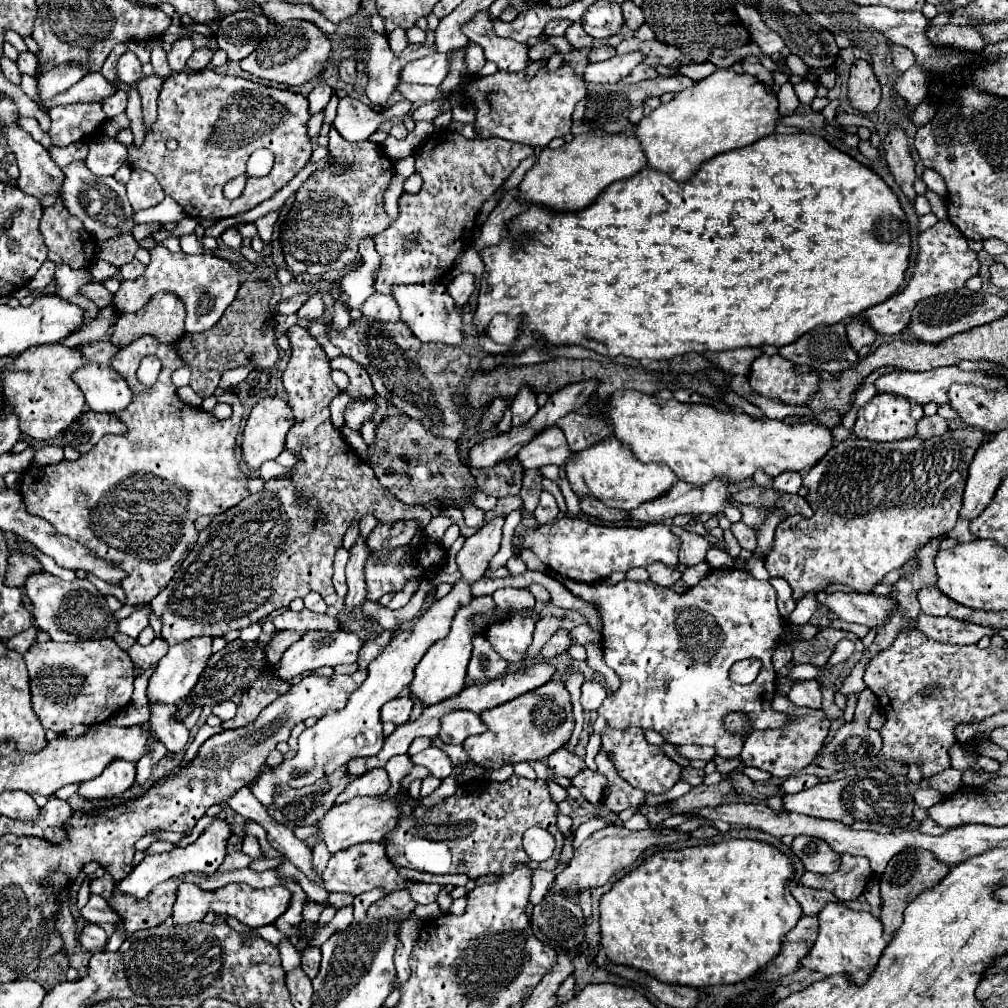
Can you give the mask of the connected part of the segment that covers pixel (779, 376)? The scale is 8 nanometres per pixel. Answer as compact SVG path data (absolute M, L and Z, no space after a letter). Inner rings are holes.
M760 355L748 375L752 391L772 401L806 405L820 385L820 373L798 373L796 365L780 355Z

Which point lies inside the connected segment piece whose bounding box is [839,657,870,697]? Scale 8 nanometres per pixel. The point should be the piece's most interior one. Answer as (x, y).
(853, 684)

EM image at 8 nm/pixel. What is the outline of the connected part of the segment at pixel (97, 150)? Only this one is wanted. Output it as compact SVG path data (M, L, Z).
M98 137L90 141L90 153L86 165L96 175L114 175L126 163L126 147L112 137Z

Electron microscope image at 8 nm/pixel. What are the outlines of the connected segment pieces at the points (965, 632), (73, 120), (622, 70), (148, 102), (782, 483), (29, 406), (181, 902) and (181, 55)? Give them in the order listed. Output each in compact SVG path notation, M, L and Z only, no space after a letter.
M920 613L916 627L928 635L928 639L932 641L940 641L940 643L960 643L960 645L972 645L978 643L980 637L994 635L992 627L982 627L970 621L960 621L954 617L934 617L934 615L926 615Z
M72 103L72 105L58 105L50 109L50 137L52 145L66 147L74 141L80 141L86 135L92 135L102 127L106 115L100 103Z
M632 51L626 55L616 55L608 61L590 63L584 71L584 79L588 83L618 83L630 75L630 71L642 63L646 55L642 51Z
M150 75L138 81L138 91L142 95L142 109L144 109L144 127L148 131L148 127L156 121L156 99L158 93L162 89L162 77L158 75Z
M782 471L776 479L774 479L774 489L780 491L788 491L788 493L796 493L802 485L802 473L800 471Z
M38 345L6 365L2 373L6 407L12 407L20 417L20 429L24 435L40 441L52 439L80 417L84 411L84 395L72 381L72 375L86 363L88 359L82 355L80 347L70 349L64 345Z
M180 883L176 891L176 903L174 903L174 913L172 919L178 925L192 923L192 921L202 921L206 913L216 913L216 915L230 915L236 917L242 925L258 929L262 925L274 923L286 909L290 901L290 891L286 887L268 887L268 889L254 889L246 883L232 883L224 885L214 891L204 891L196 883Z
M178 39L172 47L172 51L168 53L168 63L172 73L180 73L186 69L186 61L190 59L190 55L194 53L192 41L190 39Z

